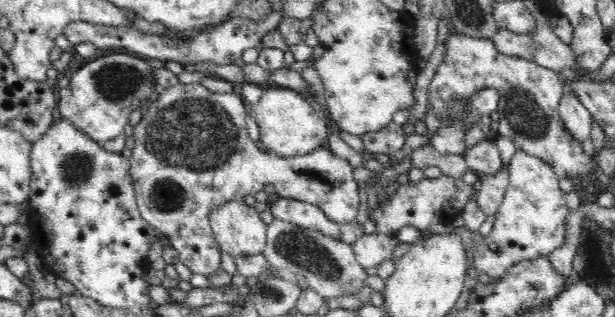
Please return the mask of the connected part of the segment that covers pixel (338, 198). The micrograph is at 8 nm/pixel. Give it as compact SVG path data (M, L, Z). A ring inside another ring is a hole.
M182 83L178 85L163 88L159 91L159 96L156 101L148 104L148 111L142 116L140 122L134 127L135 146L133 147L133 154L130 160L130 173L133 179L134 189L137 195L137 204L141 211L142 217L153 227L154 231L159 234L163 234L164 237L168 237L171 241L171 245L178 251L178 261L184 263L188 267L192 274L216 275L220 271L220 263L222 263L222 250L219 243L215 240L213 229L208 223L211 213L224 204L236 203L243 201L246 195L256 195L258 191L262 191L265 185L274 185L276 191L276 197L307 201L312 205L320 206L327 214L328 217L335 218L336 221L350 221L358 215L358 207L360 205L360 191L358 190L358 184L353 178L353 167L350 166L347 160L336 156L332 150L325 148L315 149L312 153L304 154L303 156L296 157L282 157L274 153L274 151L261 151L249 138L249 134L246 127L246 109L244 108L244 102L241 98L241 94L237 91L231 93L214 93L209 91L204 86L195 83Z

